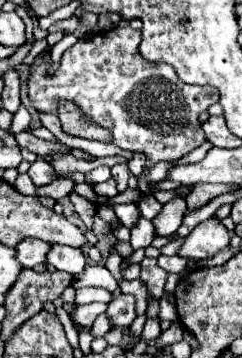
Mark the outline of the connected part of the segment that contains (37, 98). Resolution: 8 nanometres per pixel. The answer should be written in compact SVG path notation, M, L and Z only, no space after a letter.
M115 26L111 30L103 30L89 38L77 40L75 46L65 50L61 58L61 66L55 72L55 76L47 76L49 56L47 52L41 52L31 66L29 98L35 110L51 112L51 114L57 114L57 106L61 100L77 102L81 110L89 118L93 118L93 122L97 122L99 126L105 126L113 134L115 146L127 152L143 152L147 156L145 170L151 170L157 162L177 160L205 142L205 134L199 124L199 114L207 110L211 104L219 102L219 90L213 86L193 86L177 78L169 78L169 70L153 72L153 64L147 62L141 54L137 54L139 36L141 36L139 30L133 30L129 26L127 28Z

